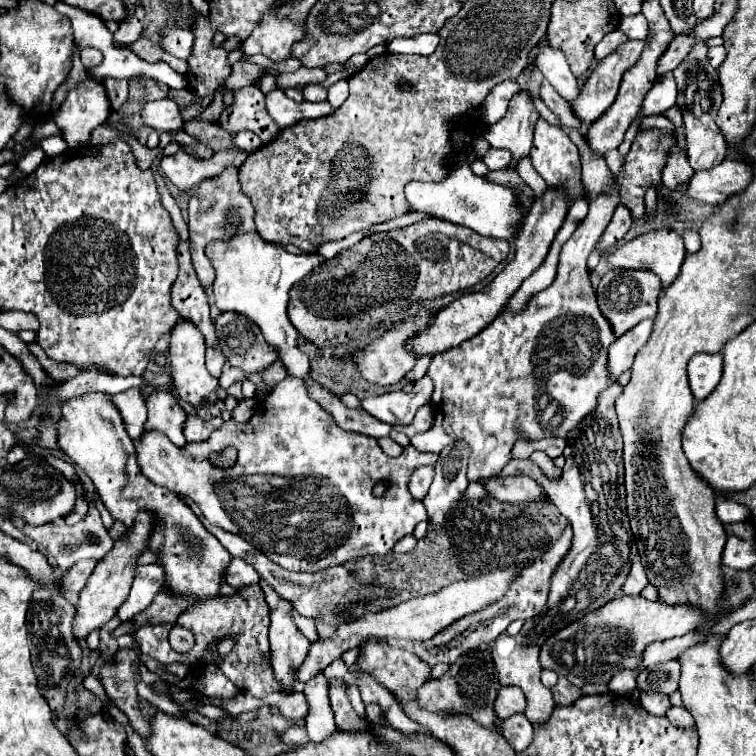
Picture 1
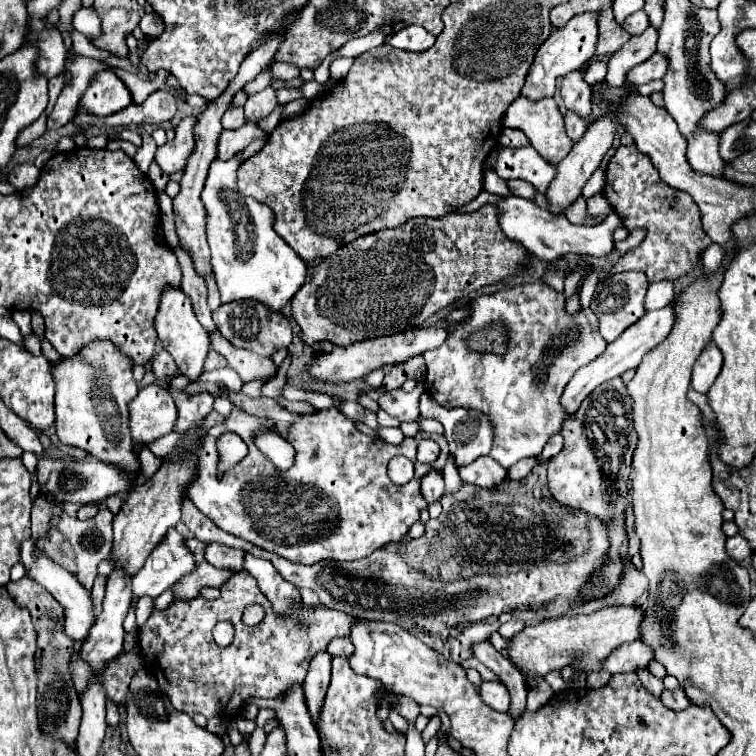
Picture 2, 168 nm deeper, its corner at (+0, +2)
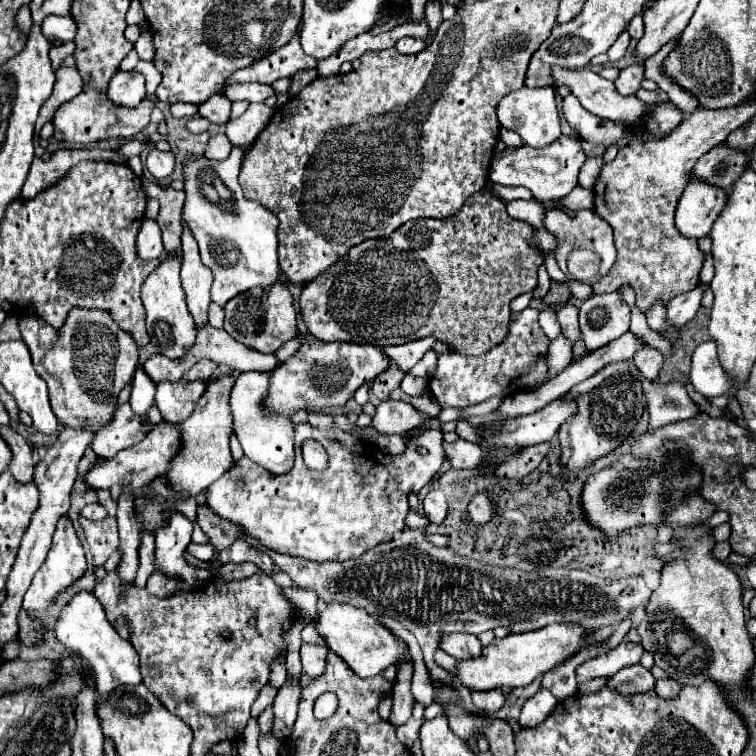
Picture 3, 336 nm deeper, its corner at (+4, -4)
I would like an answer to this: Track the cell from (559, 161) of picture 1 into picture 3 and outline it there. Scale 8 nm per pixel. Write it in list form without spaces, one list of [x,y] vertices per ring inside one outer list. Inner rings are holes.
[[[520,87],[518,91],[512,91],[504,95],[504,99],[498,103],[498,121],[502,127],[516,131],[524,145],[542,149],[554,139],[560,137],[560,119],[558,119],[558,109],[556,109],[556,99],[554,99],[554,89],[552,87]]]

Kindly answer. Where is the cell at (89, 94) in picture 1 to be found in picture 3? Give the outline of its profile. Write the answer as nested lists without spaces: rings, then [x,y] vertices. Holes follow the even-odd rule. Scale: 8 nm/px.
[[[118,71],[110,79],[108,97],[122,107],[136,107],[146,97],[144,75],[136,71]]]

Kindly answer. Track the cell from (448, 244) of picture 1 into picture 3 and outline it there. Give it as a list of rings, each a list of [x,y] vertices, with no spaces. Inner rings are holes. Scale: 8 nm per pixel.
[[[488,185],[484,187],[484,191],[476,191],[476,195],[472,195],[472,199],[464,203],[462,211],[458,211],[456,215],[448,219],[412,219],[404,223],[400,229],[396,229],[390,237],[368,239],[368,241],[362,241],[360,245],[354,245],[342,259],[336,261],[334,267],[330,267],[326,273],[322,273],[320,277],[304,285],[302,295],[300,295],[302,319],[308,327],[308,333],[312,333],[320,341],[348,341],[348,343],[360,343],[360,345],[386,347],[386,345],[402,345],[402,343],[418,341],[422,337],[432,335],[440,339],[442,343],[454,347],[460,355],[482,355],[484,351],[492,349],[496,343],[502,343],[506,339],[508,323],[510,323],[510,301],[516,295],[530,293],[536,287],[538,267],[544,263],[544,257],[540,255],[540,251],[536,251],[536,247],[532,247],[532,235],[534,235],[534,227],[524,221],[512,219],[506,213],[506,203],[500,197],[496,197]]]

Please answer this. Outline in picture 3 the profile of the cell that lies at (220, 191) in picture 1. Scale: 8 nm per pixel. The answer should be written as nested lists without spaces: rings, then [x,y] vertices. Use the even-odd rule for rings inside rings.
[[[216,303],[210,305],[210,313],[208,313],[208,319],[210,319],[210,325],[216,325],[218,329],[224,325],[224,309],[218,307]]]

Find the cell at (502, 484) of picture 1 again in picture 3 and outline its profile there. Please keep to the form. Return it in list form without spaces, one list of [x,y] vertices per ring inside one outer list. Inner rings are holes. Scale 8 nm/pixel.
[[[458,439],[454,443],[446,443],[446,441],[442,443],[444,443],[446,459],[454,469],[476,469],[484,461],[486,453],[476,443],[470,443],[464,439]]]

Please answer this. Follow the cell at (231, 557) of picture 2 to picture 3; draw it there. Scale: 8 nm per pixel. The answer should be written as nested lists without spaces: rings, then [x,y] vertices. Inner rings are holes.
[[[202,503],[198,505],[198,511],[196,511],[196,523],[200,525],[200,529],[210,537],[210,543],[212,547],[216,549],[226,549],[230,547],[240,535],[240,527],[236,527],[234,523],[226,523],[226,519],[220,519],[214,515],[214,511]]]

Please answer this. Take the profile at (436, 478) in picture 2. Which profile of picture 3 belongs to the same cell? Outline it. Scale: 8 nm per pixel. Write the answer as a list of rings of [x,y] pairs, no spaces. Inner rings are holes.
[[[432,489],[426,497],[424,497],[424,511],[426,511],[426,517],[430,519],[430,523],[436,523],[440,525],[444,519],[446,519],[446,513],[448,513],[448,505],[446,505],[446,497],[440,489]]]

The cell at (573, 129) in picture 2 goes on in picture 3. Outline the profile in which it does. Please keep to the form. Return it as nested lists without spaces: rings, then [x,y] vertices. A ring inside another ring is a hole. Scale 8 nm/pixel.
[[[560,135],[560,139],[552,143],[552,147],[546,149],[520,147],[500,159],[494,159],[490,165],[490,181],[500,185],[510,185],[510,187],[522,185],[530,189],[534,199],[538,201],[558,201],[578,185],[578,171],[584,165],[584,161],[586,155],[582,151],[580,139]]]

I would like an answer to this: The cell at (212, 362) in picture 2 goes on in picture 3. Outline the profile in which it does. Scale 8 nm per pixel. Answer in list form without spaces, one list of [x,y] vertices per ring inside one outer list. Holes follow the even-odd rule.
[[[200,359],[200,363],[196,363],[190,371],[186,371],[184,379],[186,381],[208,381],[212,375],[214,375],[214,369],[216,369],[216,363],[212,363],[210,359]]]

